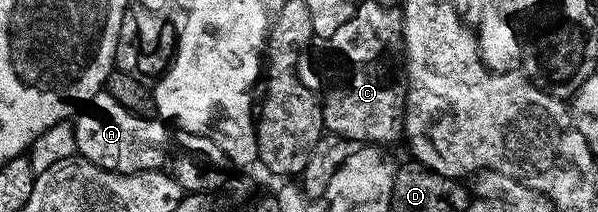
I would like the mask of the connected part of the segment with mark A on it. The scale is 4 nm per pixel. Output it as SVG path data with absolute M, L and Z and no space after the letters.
M106 90L96 94L74 117L73 127L76 153L110 172L153 172L168 163L168 125L158 118L138 116L125 110Z

